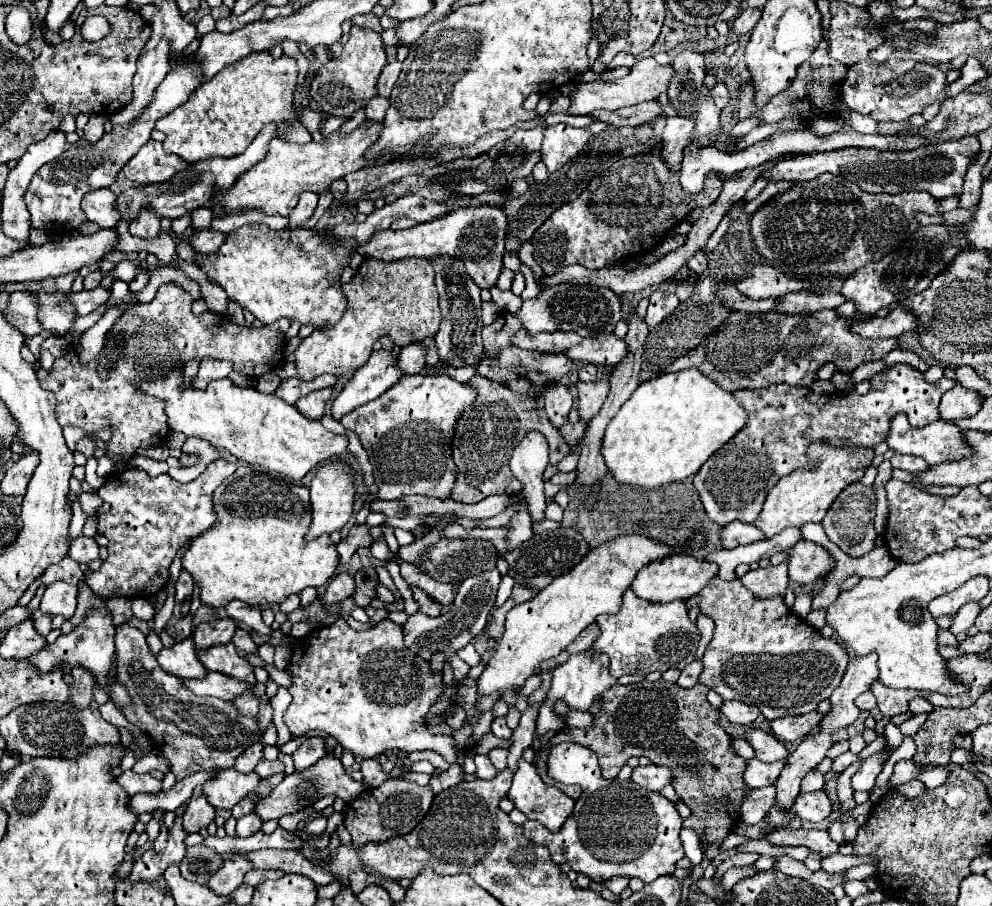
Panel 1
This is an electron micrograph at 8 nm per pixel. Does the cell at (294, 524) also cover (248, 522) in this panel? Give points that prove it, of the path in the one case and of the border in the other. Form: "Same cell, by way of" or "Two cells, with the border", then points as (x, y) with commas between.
Same cell, by way of (268, 527)

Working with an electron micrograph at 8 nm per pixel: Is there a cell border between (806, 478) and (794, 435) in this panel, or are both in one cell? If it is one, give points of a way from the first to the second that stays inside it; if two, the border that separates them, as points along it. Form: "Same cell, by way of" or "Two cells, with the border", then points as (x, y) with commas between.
Two cells, with the border (754, 524), (765, 504), (766, 492), (769, 492), (779, 482), (779, 479), (782, 479), (785, 475), (797, 469), (811, 466)

